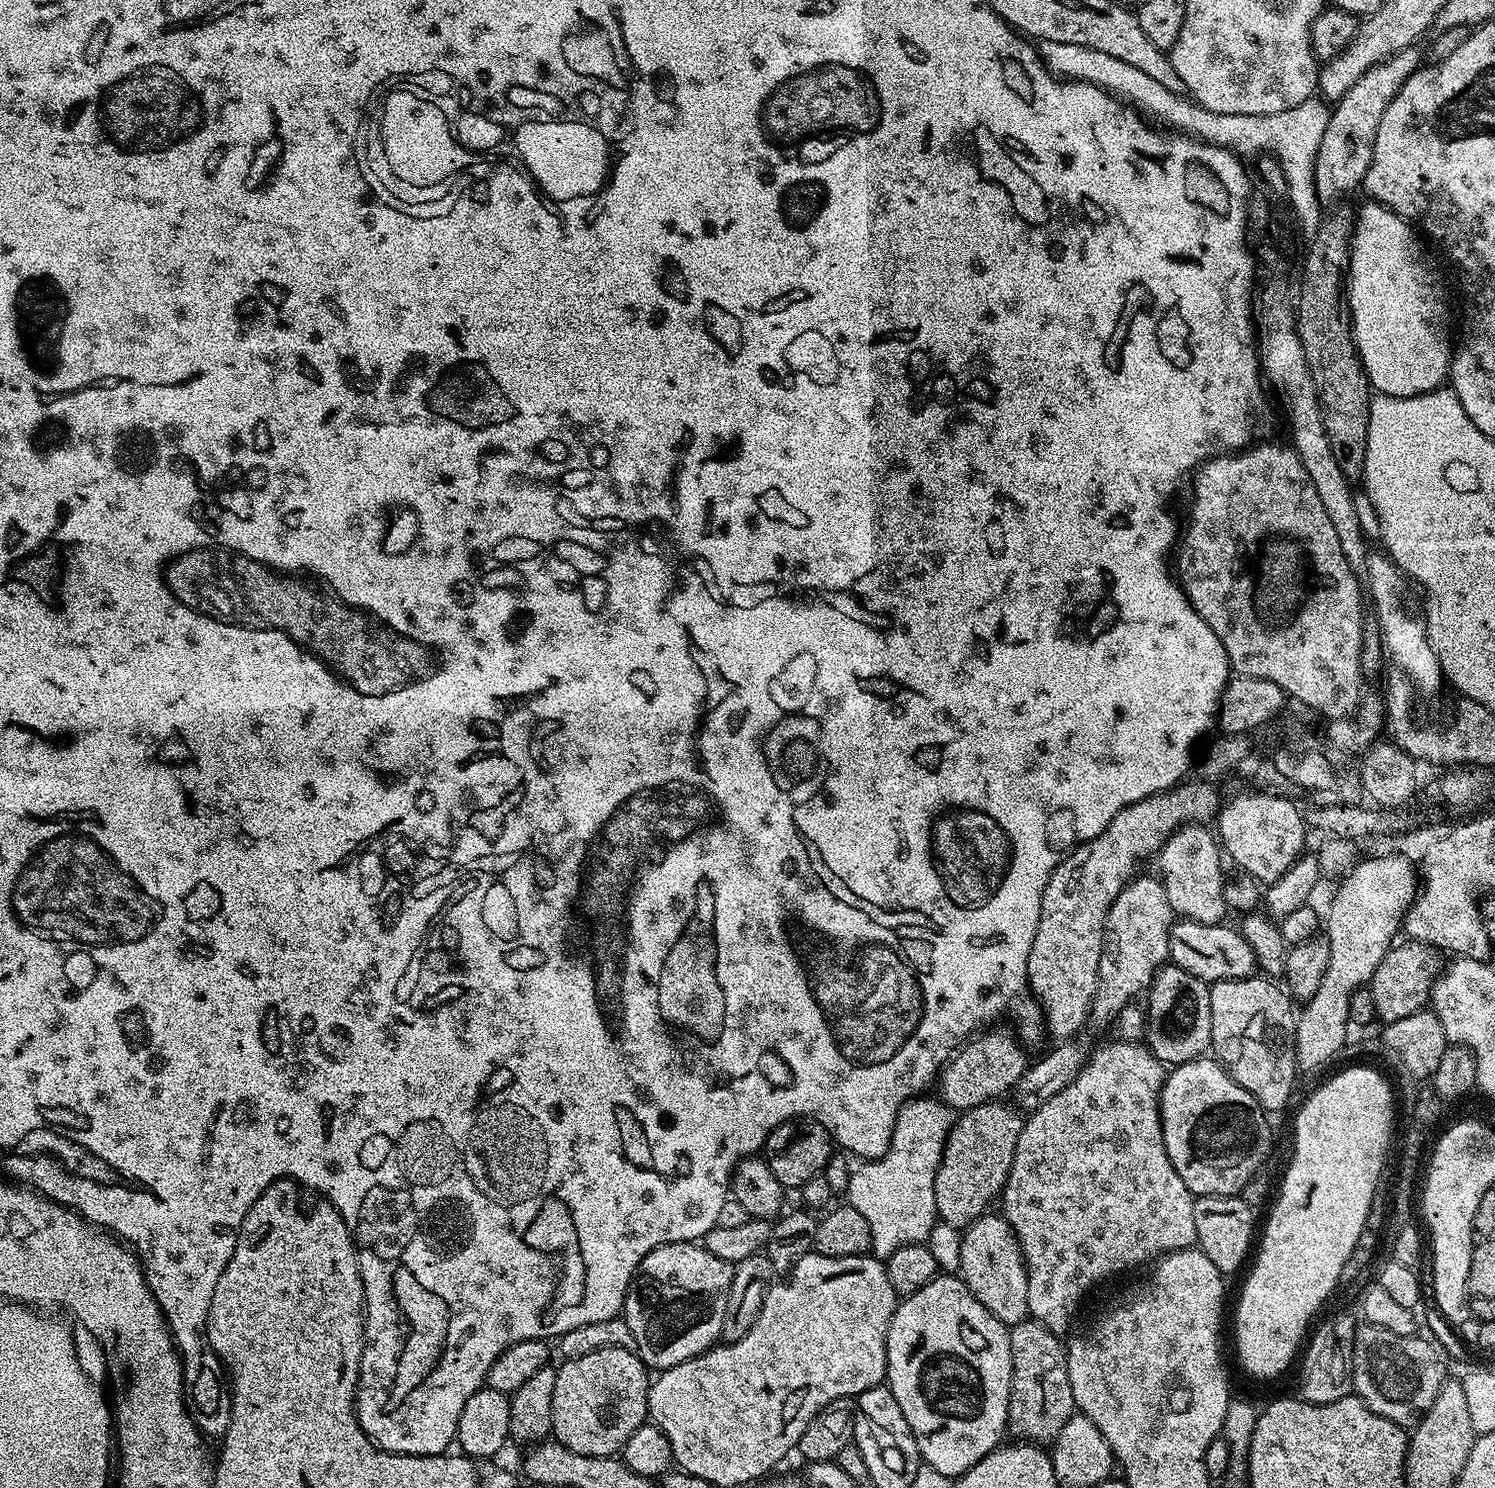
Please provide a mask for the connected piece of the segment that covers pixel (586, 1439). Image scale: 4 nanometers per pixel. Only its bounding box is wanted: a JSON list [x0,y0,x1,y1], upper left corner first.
[551,1348,650,1456]

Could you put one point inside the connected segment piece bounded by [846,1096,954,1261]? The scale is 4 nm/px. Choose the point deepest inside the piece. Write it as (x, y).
(894, 1194)

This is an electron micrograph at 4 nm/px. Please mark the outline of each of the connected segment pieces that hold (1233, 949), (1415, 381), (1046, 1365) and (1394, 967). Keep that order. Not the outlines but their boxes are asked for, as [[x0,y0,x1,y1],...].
[[1168,918,1258,982],[1348,202,1453,396],[1007,1318,1077,1446],[1370,942,1442,1024]]

